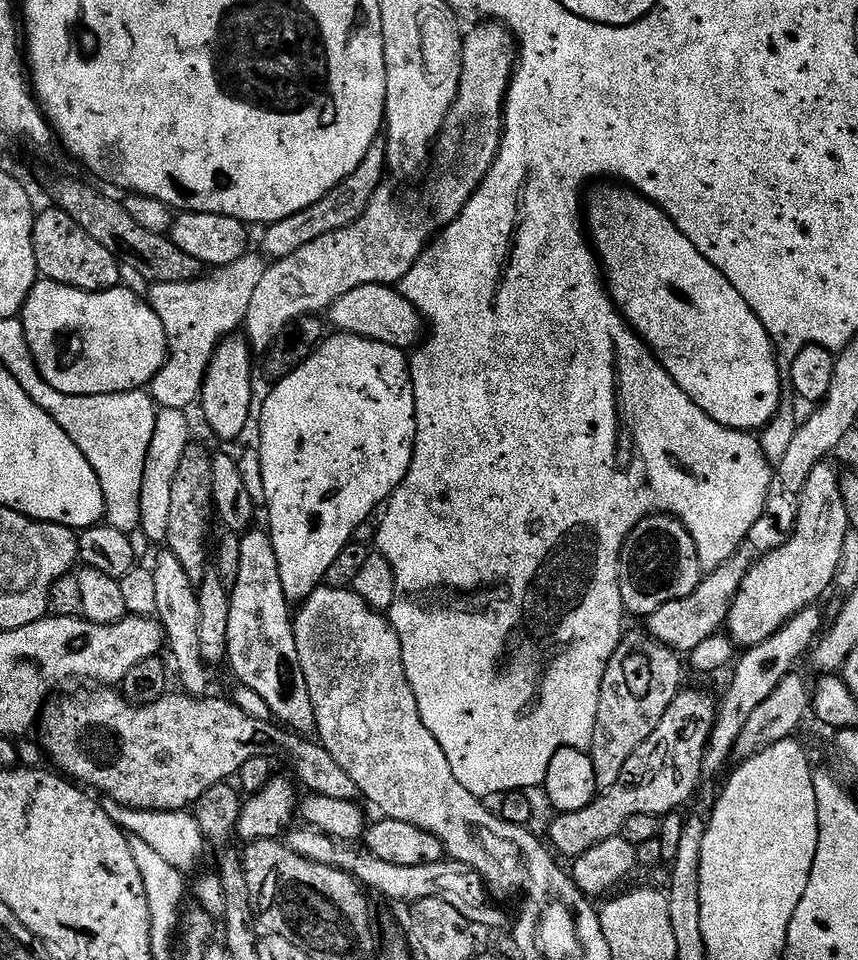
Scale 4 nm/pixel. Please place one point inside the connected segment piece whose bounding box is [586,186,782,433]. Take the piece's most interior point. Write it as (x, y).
(705, 335)

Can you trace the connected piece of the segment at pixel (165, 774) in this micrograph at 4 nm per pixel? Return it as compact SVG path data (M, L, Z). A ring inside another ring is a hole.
M108 686L95 690L97 692L90 693L85 700L49 703L38 721L38 743L45 757L51 763L53 760L65 777L89 789L97 788L105 792L103 795L107 799L122 802L122 806L136 808L139 812L182 812L191 809L211 787L231 781L248 759L259 756L285 760L296 774L295 779L301 785L304 783L309 793L339 800L356 800L360 796L358 786L354 786L354 778L350 778L350 774L334 762L323 744L271 719L250 718L250 714L246 714L231 699L212 700L187 694L165 694L154 703L143 705L131 704L119 691Z

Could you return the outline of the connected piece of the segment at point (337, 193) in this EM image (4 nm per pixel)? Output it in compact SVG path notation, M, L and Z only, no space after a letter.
M380 138L370 146L366 158L358 162L358 170L354 170L354 174L334 186L334 190L330 190L318 202L314 202L314 206L298 210L298 214L290 214L290 218L282 218L276 224L267 225L263 229L263 255L273 261L281 260L294 254L294 250L302 250L302 246L310 246L310 242L318 242L318 238L342 230L362 218L366 206L370 206L370 198L374 198L376 191L385 183L387 166L388 142L387 139Z

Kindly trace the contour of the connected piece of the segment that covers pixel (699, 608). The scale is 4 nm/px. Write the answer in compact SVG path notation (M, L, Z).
M736 552L722 566L718 566L718 570L707 573L694 590L694 594L678 598L674 602L666 602L666 606L654 610L654 614L647 617L646 631L678 654L690 654L698 646L702 646L706 638L717 635L725 627L730 606L754 563L753 557L748 557L746 552Z

